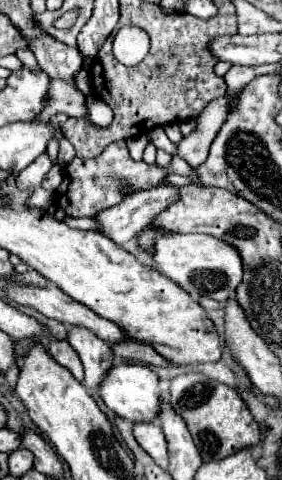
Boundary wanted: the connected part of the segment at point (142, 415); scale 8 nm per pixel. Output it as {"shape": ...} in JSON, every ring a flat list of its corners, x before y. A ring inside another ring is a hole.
{"shape":[[125,363,115,365,109,371,107,379,103,381,99,395,111,411,115,411,119,417,131,423,153,423,159,415,159,399,161,399,159,377,147,365,125,365]]}

